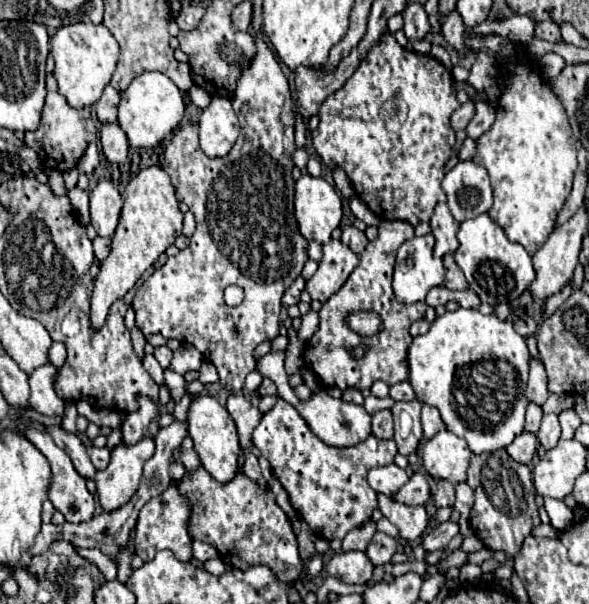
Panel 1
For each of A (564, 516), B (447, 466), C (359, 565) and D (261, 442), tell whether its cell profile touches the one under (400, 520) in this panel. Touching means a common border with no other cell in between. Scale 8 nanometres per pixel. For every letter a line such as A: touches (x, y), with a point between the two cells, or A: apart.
A: apart
B: apart
C: apart
D: touches (376, 501)

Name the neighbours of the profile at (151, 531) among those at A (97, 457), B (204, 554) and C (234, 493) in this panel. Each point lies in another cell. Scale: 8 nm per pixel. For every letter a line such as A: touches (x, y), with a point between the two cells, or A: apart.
A: apart
B: touches (192, 548)
C: touches (190, 512)

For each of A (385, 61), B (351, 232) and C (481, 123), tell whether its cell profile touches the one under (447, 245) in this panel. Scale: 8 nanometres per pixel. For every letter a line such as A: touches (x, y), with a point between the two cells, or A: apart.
A: touches (435, 207)
B: apart
C: apart

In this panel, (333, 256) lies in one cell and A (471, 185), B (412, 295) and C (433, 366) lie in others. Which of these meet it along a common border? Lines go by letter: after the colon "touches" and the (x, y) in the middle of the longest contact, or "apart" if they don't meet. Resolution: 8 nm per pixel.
A: apart
B: apart
C: apart

